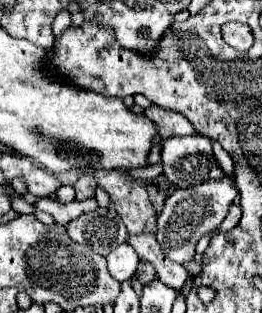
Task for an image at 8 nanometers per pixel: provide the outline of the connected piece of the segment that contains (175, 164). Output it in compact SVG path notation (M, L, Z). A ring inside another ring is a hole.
M200 134L166 138L160 144L162 174L176 186L188 188L206 180L222 180L224 172L212 156L212 142Z

